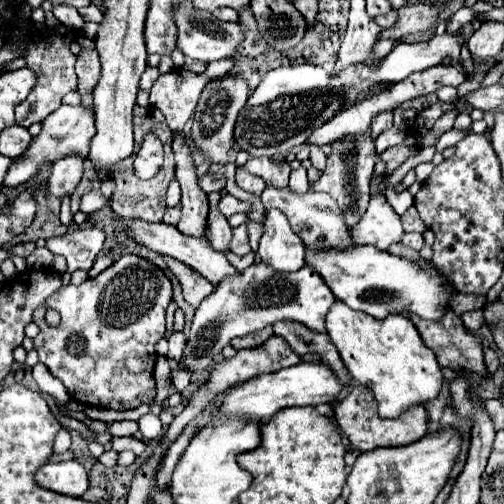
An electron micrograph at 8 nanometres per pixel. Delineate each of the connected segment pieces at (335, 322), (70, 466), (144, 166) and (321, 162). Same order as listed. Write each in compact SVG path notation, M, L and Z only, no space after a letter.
M337 300L329 310L325 330L337 346L349 374L359 384L367 384L373 390L381 418L397 418L405 408L433 400L439 394L443 382L441 366L407 316L391 314L385 320L377 320L365 312L355 312Z
M77 460L45 464L43 468L39 468L35 480L39 486L43 486L47 490L53 490L59 494L69 494L69 496L83 496L89 488L87 470Z
M147 134L141 144L141 152L137 152L137 158L133 162L135 174L141 180L151 180L157 176L157 172L163 166L163 144L155 134Z
M309 144L309 160L311 160L311 164L315 166L315 168L319 168L319 170L323 170L325 168L325 152L321 150L321 148L317 148L317 146L313 146L313 144Z

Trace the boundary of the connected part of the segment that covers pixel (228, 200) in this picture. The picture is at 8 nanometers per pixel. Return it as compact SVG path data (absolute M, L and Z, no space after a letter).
M223 196L221 198L221 204L219 204L219 210L229 218L231 214L235 214L235 212L243 212L243 214L249 214L251 212L251 204L249 202L241 202L241 200L237 200L237 198L233 198L233 196Z

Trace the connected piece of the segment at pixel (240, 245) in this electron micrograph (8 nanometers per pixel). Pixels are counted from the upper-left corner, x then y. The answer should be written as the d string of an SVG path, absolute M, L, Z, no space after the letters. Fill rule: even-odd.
M237 226L237 228L233 228L231 252L235 252L237 256L245 256L245 254L251 252L249 240L247 240L247 226Z

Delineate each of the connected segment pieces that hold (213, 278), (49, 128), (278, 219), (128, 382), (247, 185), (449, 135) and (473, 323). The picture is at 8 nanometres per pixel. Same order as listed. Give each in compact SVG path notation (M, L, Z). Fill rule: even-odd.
M115 216L115 222L121 226L121 232L137 242L137 244L143 244L145 248L151 248L155 252L161 252L161 254L167 254L167 256L173 256L177 260L181 260L183 264L191 266L193 270L197 270L201 276L205 276L211 284L219 284L223 278L227 276L235 276L237 270L229 264L229 260L225 258L223 252L217 252L215 248L209 248L209 242L205 238L195 238L195 236L185 236L181 234L175 226L169 226L169 224L153 224L153 222L145 222L145 220L129 220L129 218L121 218L121 216Z
M61 106L57 108L57 112L51 112L43 122L41 122L41 132L31 140L27 152L23 152L19 158L13 158L5 178L3 178L3 186L5 188L17 188L27 184L31 178L35 178L39 174L39 170L47 164L53 164L65 156L79 156L79 158L87 158L89 154L89 140L95 136L95 116L91 110L87 110L85 106Z
M269 210L265 216L265 232L259 240L259 256L265 264L279 272L295 272L305 266L305 246L293 232L281 210Z
M133 254L121 256L97 278L85 280L81 286L69 284L59 288L53 296L49 296L49 300L45 300L41 308L37 308L33 322L39 326L39 334L33 338L33 344L39 354L39 362L65 384L71 400L77 400L79 404L113 410L133 410L141 404L151 404L155 398L155 344L165 336L165 312L171 296L173 286L169 278L155 268L153 262ZM47 308L53 308L61 314L61 324L57 328L41 324L43 310Z
M243 168L237 170L235 180L237 180L237 184L239 184L243 190L247 190L247 192L251 192L251 194L255 194L255 196L260 196L263 188L265 188L265 180L263 180L263 178L259 178L259 176L243 170Z
M455 128L449 130L449 132L445 132L445 134L439 138L439 142L437 142L437 152L443 152L447 146L455 146L463 136L465 136L465 132L457 132Z
M483 310L465 312L465 314L461 316L461 320L463 320L463 324L465 324L465 328L467 328L469 332L477 332L477 330L485 324L485 320L483 320Z

